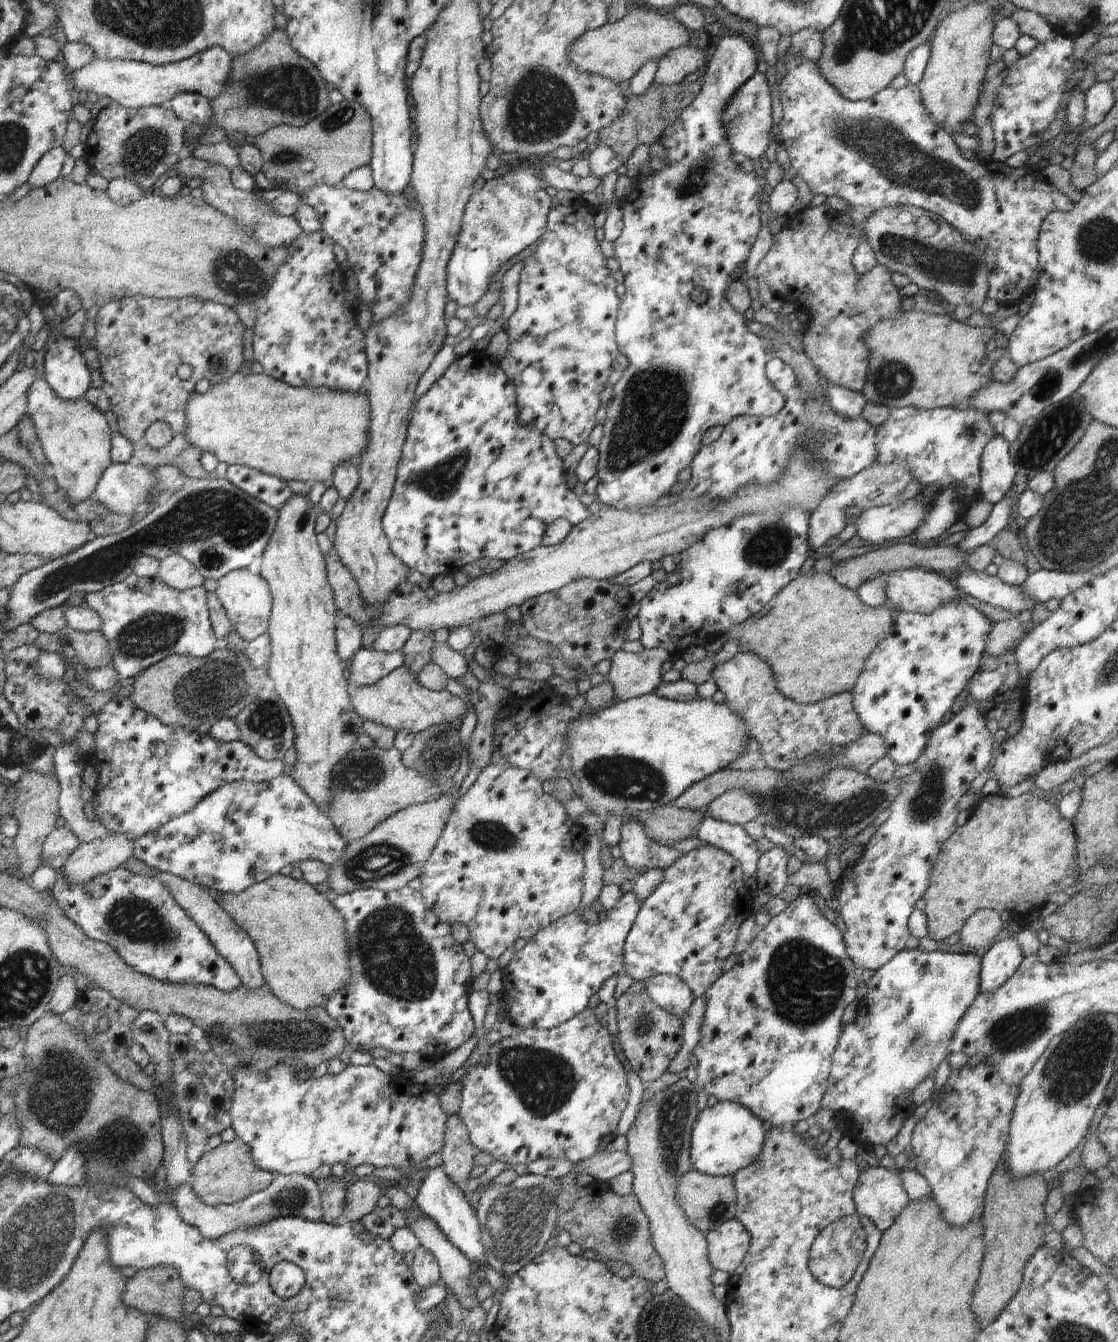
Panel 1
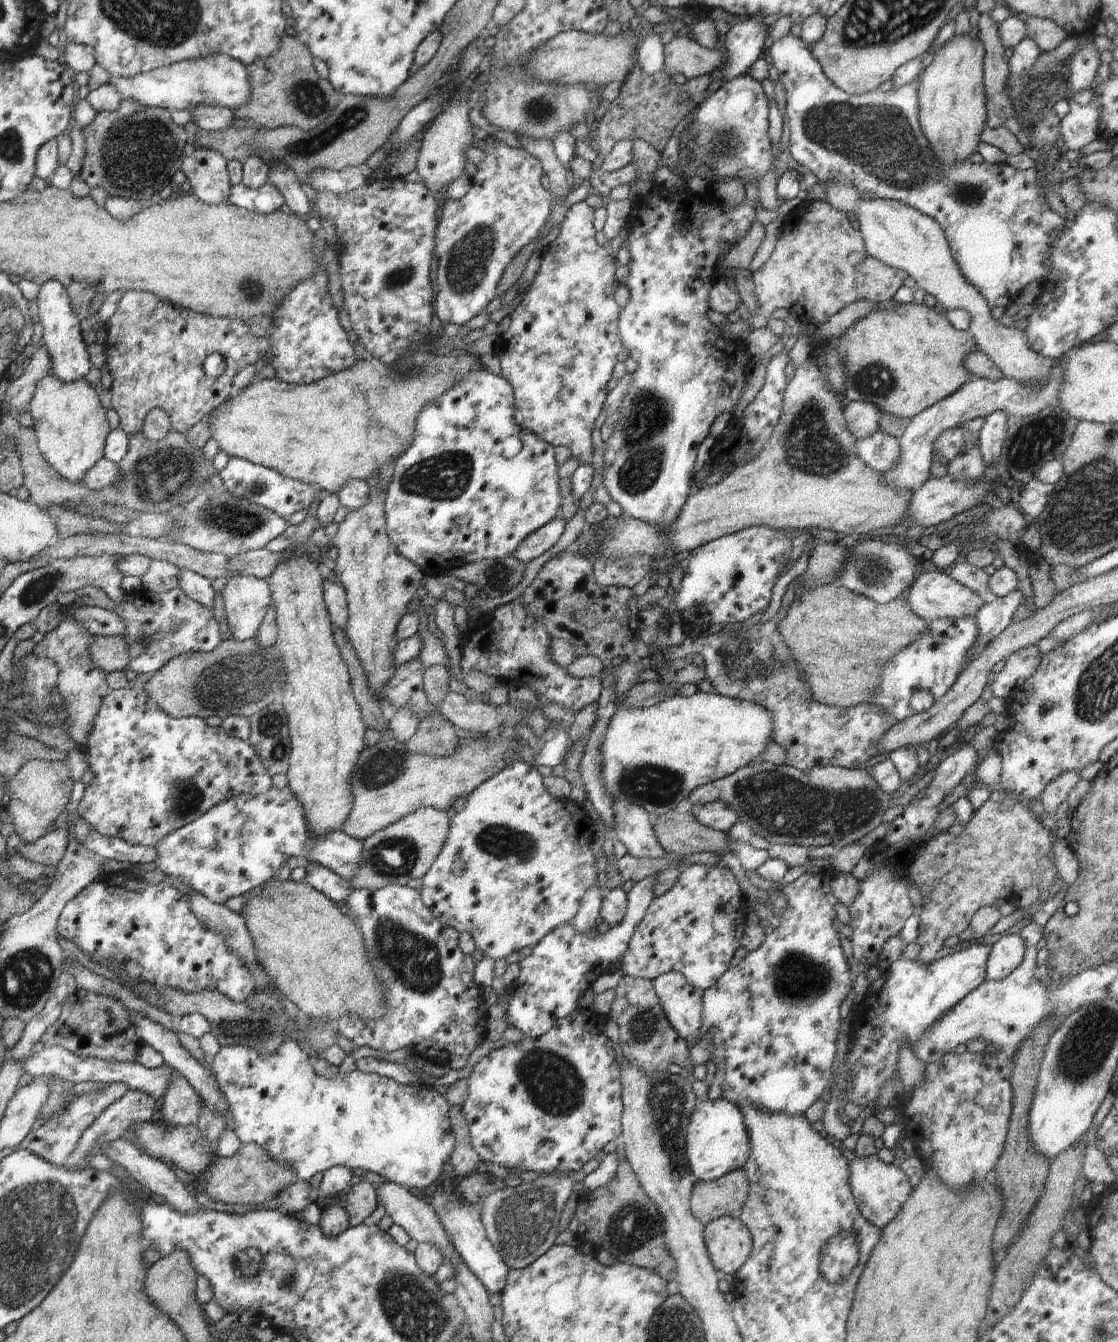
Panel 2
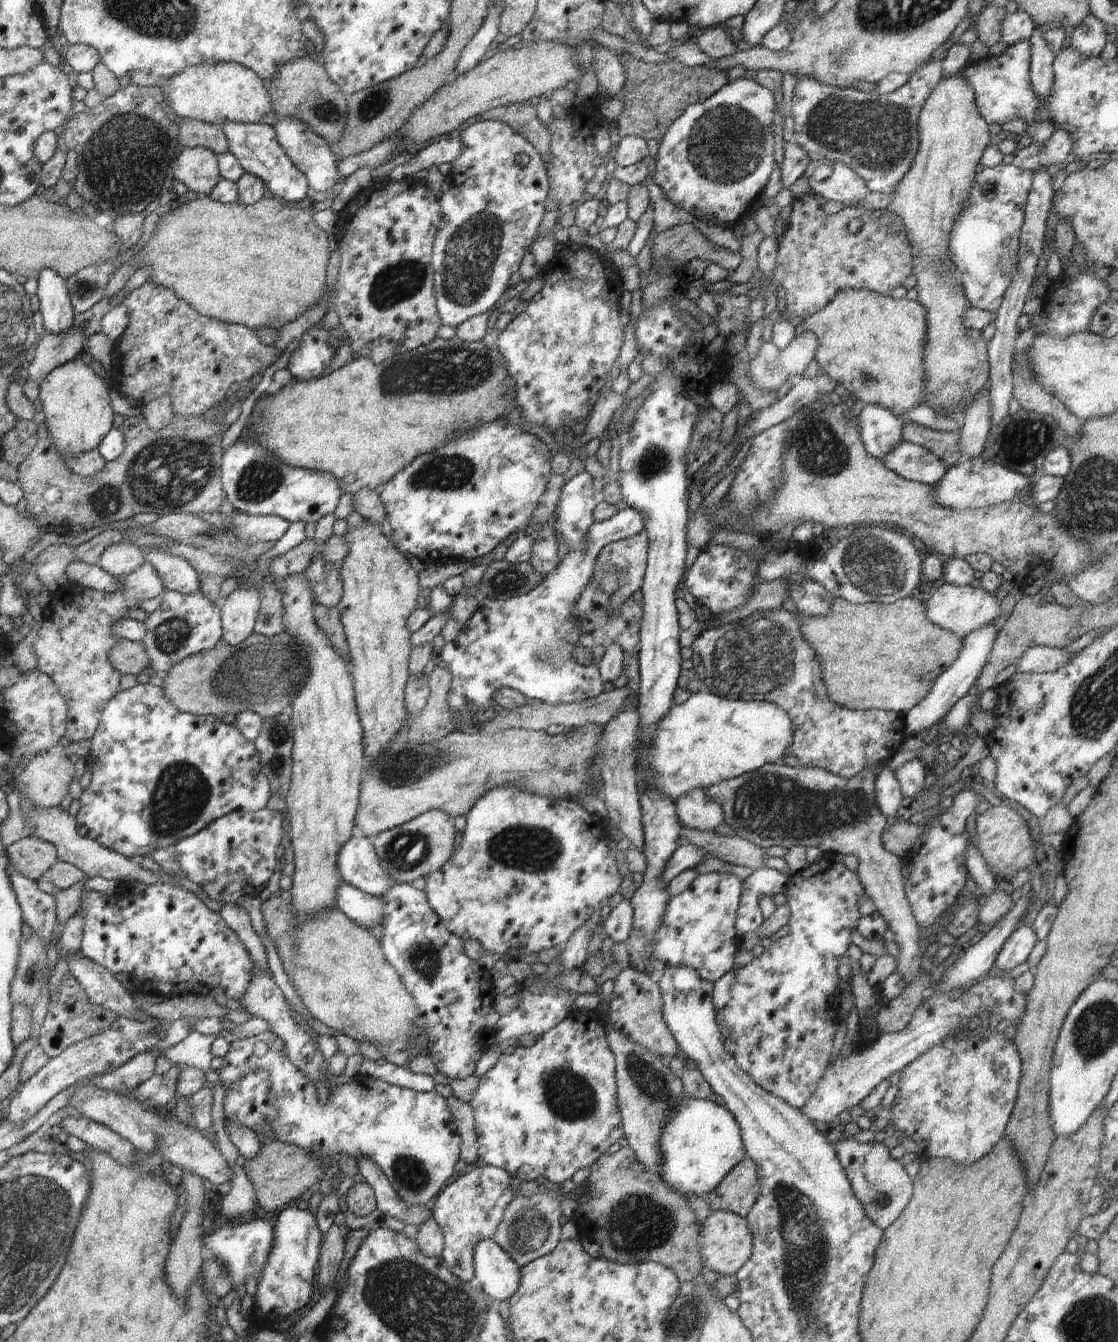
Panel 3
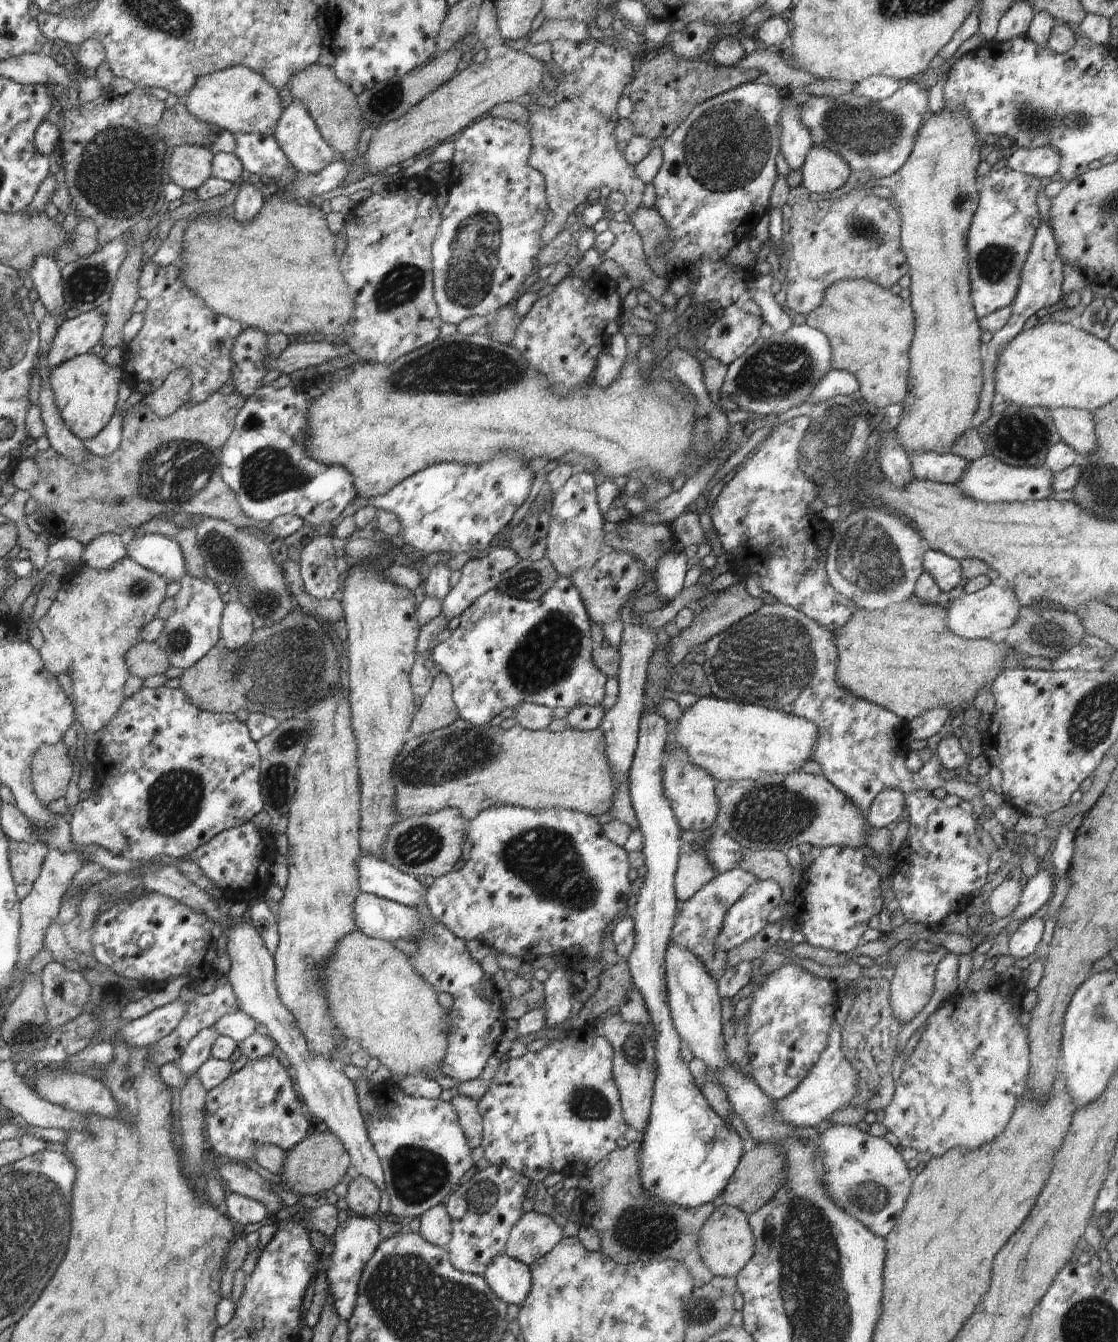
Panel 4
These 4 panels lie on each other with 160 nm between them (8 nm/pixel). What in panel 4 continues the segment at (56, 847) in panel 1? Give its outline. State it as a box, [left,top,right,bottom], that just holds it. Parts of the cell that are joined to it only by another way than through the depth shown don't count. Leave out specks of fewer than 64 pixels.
[9,839,49,884]

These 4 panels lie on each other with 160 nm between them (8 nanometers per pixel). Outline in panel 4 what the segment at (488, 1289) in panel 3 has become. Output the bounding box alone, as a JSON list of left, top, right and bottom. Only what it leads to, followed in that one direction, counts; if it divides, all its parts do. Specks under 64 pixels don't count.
[483,1255,531,1304]

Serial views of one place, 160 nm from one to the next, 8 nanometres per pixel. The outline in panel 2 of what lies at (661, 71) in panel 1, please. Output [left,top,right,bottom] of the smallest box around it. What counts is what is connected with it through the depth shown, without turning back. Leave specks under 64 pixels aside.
[664,34,724,79]

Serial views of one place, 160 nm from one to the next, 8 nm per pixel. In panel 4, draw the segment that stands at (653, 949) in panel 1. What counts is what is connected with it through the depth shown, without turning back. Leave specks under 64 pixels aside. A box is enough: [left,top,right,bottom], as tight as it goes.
[671,866,757,982]

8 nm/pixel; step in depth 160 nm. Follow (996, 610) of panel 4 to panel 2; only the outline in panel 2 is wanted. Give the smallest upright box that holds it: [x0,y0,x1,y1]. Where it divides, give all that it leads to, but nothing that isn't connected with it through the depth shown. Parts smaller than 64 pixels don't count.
[904,569,986,623]

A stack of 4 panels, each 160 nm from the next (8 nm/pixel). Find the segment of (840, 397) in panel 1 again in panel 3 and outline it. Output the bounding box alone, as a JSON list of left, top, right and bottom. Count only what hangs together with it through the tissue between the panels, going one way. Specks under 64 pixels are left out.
[855,403,903,461]

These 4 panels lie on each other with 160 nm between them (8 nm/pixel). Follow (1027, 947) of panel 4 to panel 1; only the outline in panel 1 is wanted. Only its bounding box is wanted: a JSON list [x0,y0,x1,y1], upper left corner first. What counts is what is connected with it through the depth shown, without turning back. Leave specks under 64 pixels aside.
[979,937,1022,993]

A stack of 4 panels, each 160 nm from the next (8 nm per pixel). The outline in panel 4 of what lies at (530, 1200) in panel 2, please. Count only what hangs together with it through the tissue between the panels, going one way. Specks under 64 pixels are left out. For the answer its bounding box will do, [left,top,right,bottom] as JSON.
[505,1213,562,1266]

